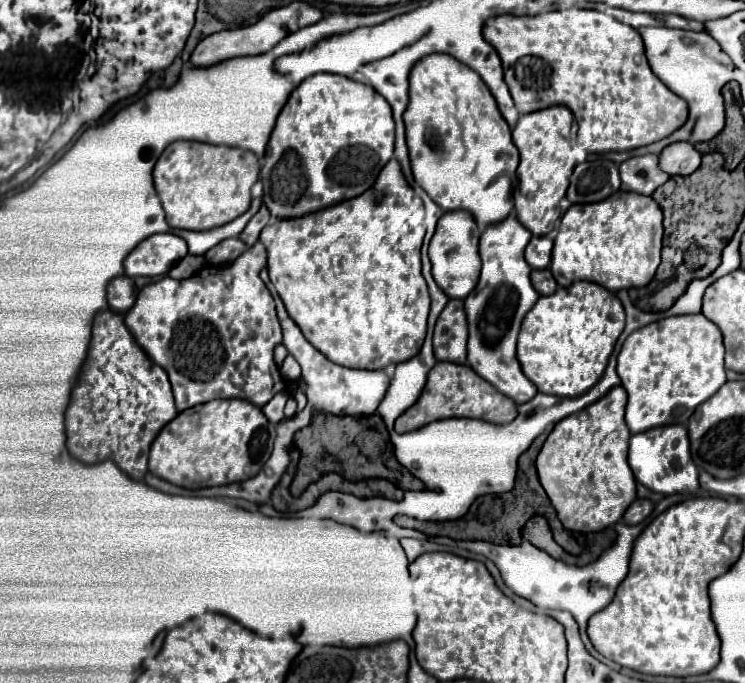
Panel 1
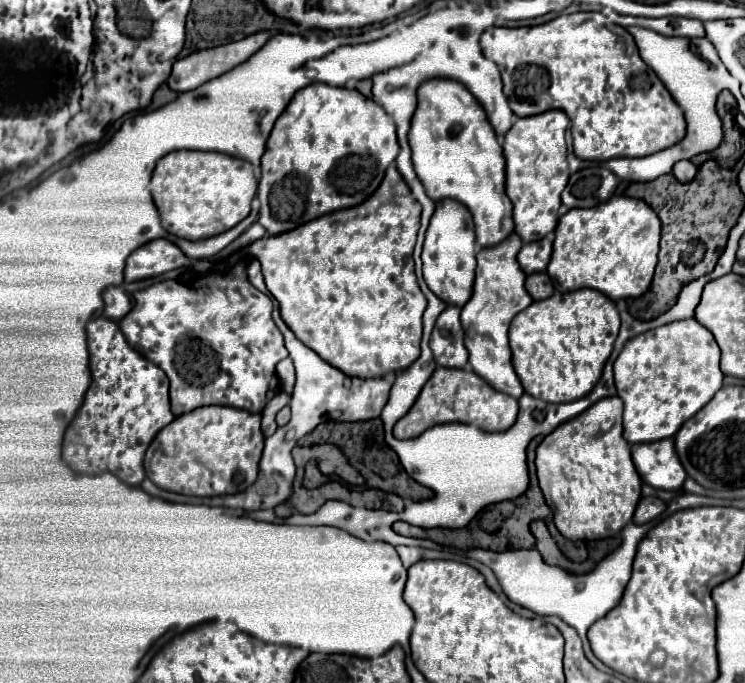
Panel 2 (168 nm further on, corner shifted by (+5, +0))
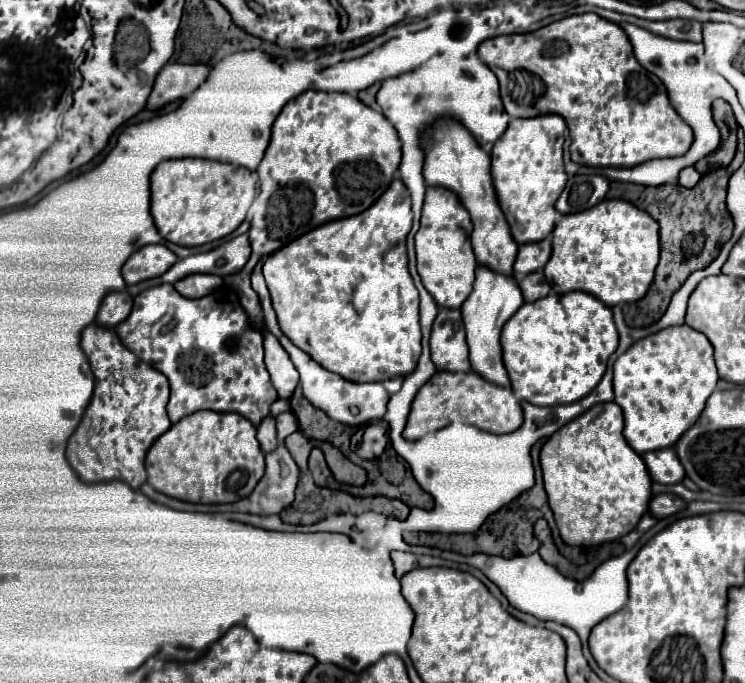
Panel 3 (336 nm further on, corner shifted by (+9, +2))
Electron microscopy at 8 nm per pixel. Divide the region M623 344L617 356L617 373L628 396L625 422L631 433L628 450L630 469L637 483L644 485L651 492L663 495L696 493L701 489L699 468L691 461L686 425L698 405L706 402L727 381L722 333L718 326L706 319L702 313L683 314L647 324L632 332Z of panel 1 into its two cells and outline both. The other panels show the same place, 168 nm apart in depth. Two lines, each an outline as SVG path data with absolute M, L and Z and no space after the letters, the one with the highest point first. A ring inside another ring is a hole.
M702 313L669 316L652 322L632 332L623 344L617 356L617 373L628 396L625 422L631 435L664 426L687 425L698 405L706 402L727 381L722 333Z
M672 425L647 430L645 433L631 435L628 462L636 481L651 492L663 495L696 493L699 485L699 468L690 457L690 439L686 425Z

